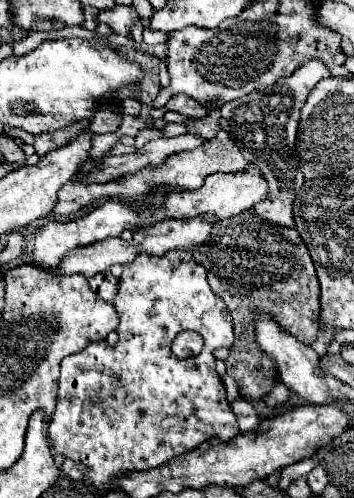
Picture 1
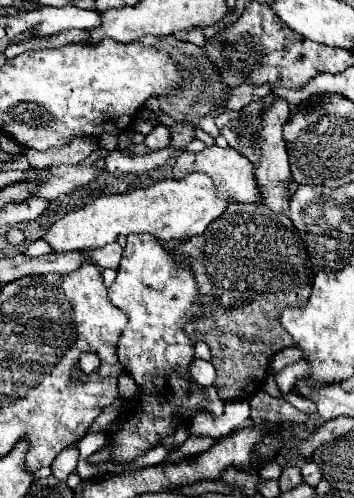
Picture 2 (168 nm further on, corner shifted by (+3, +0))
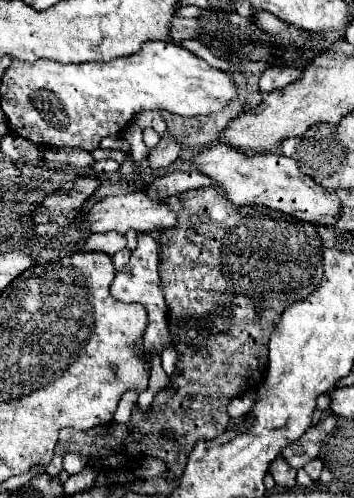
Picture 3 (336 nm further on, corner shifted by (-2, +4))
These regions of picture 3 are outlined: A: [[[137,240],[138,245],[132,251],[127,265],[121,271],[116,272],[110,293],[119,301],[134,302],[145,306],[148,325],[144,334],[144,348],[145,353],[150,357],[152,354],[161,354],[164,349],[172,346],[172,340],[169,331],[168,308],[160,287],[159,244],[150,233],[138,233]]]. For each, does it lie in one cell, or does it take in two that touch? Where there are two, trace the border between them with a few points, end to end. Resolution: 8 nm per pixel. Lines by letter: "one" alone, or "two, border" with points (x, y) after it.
A: one

